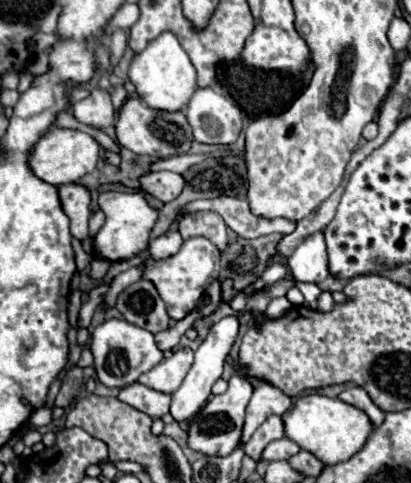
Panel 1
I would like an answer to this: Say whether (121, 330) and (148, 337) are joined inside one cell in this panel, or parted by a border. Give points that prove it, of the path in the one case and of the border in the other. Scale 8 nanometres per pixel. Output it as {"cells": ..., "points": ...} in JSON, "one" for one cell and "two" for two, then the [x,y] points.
{"cells":"one","points":[[135,334]]}

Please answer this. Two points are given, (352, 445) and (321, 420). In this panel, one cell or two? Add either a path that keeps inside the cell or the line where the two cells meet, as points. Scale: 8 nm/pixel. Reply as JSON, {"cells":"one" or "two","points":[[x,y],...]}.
{"cells":"one","points":[[339,428]]}

